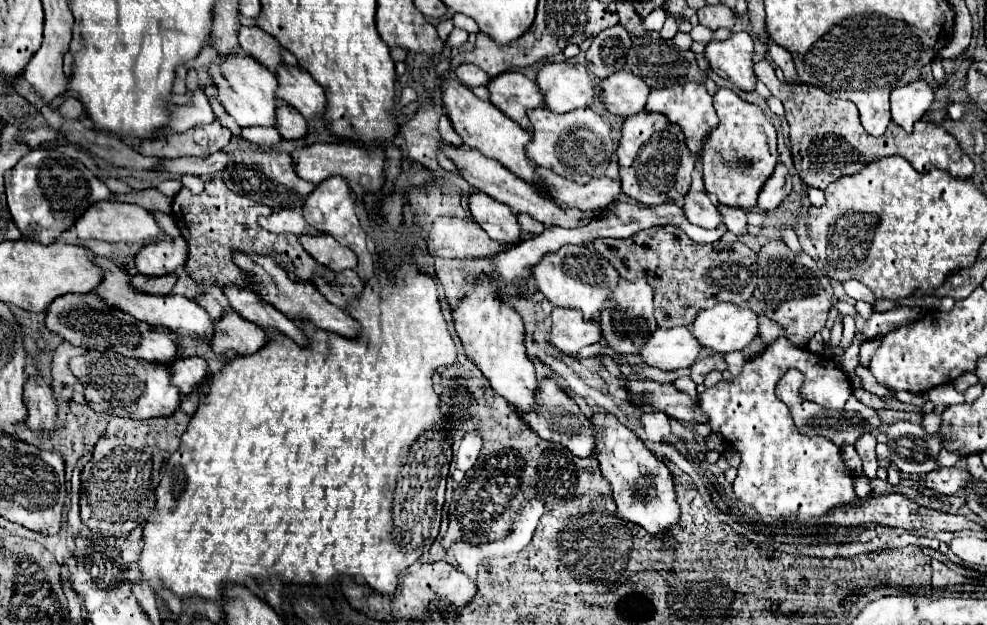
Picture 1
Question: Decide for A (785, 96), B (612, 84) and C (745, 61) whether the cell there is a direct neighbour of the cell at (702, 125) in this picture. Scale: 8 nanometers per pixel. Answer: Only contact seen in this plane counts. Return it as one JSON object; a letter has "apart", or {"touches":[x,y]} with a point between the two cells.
{"A":"apart","B":{"touches":[647,100]},"C":"apart"}

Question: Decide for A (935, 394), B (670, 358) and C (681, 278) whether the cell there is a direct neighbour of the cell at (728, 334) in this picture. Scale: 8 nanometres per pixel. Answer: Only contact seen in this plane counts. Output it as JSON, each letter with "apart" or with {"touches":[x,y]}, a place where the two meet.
{"A":"apart","B":{"touches":[695,337]},"C":{"touches":[715,304]}}

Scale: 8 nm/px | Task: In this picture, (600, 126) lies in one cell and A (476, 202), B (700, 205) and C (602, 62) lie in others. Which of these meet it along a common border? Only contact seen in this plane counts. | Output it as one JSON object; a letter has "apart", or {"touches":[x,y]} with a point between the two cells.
{"A":"apart","B":"apart","C":"apart"}

